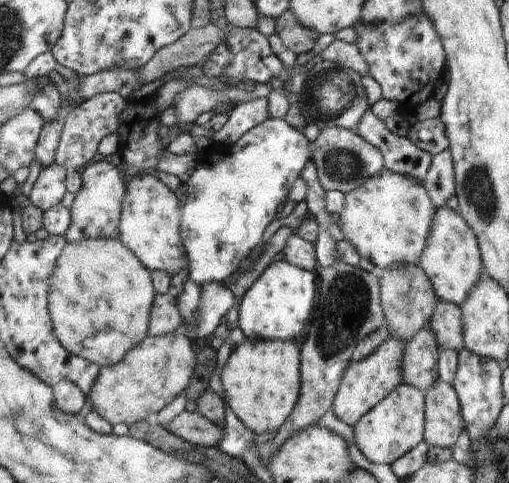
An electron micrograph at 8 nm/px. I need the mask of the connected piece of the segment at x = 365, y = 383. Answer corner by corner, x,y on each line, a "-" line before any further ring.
388,338
362,361
351,362
346,368
346,379
341,381
337,389
337,397
333,401
336,417
348,425
354,426
361,416
373,409
382,399
388,397
397,386
404,382
405,342

